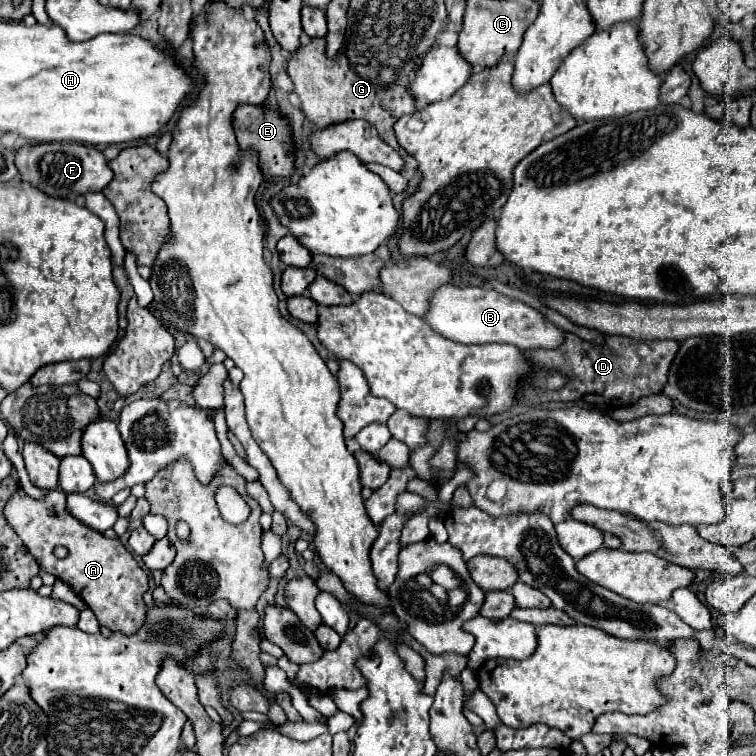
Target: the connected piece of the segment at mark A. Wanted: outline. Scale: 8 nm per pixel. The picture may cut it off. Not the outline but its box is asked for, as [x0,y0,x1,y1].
[5,490,149,634]

